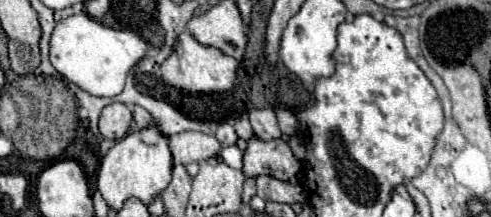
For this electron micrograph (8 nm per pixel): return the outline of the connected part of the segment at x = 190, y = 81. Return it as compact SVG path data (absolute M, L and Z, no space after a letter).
M185 31L181 39L177 39L177 47L173 55L161 65L161 77L167 85L177 87L185 93L225 93L231 91L237 79L237 67L239 61L225 55L217 47L201 45L191 33Z

